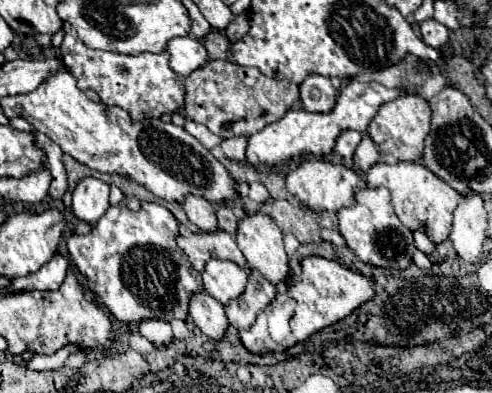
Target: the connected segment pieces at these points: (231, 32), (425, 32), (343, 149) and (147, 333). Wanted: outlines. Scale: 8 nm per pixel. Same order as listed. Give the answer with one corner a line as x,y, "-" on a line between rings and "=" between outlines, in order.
238,14
236,20
226,28
226,36
232,40
232,42
238,42
246,32
248,32
248,14
=
434,18
420,22
420,32
422,32
422,40
432,48
440,48
448,42
448,28
444,28
444,24
440,24
=
344,130
338,140
336,140
336,146
334,146
334,152
342,158
352,158
354,156
354,150
356,146
360,144
362,140
362,134
356,132
356,130
=
156,318
142,320
142,322
138,324
138,328
140,328
140,334
142,334
144,338
148,338
148,340
150,340
152,344
156,344
156,346
168,344
168,342
174,340
170,324
164,322
164,320
156,320

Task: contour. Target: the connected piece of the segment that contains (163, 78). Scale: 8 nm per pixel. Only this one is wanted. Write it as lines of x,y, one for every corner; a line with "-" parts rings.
64,22
62,30
66,32
66,36
60,46
60,54
76,78
80,90
96,90
104,104
124,108
132,116
132,120
174,114
184,104
184,84
180,76
168,66
168,52
124,56
114,52
92,50
78,38
76,30
68,22

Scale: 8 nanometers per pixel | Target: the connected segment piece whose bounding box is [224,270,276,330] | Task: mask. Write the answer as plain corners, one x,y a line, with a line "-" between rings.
252,270
248,276
246,290
236,300
230,300
224,306
228,322
238,330
250,328
256,316
268,306
268,302
274,296
276,296
276,286
272,286
272,282
268,282
258,270

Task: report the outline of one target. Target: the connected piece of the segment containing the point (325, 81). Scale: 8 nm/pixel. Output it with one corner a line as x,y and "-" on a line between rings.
310,74
300,84
300,100
310,112
328,112
336,102
336,88
330,78
320,74

